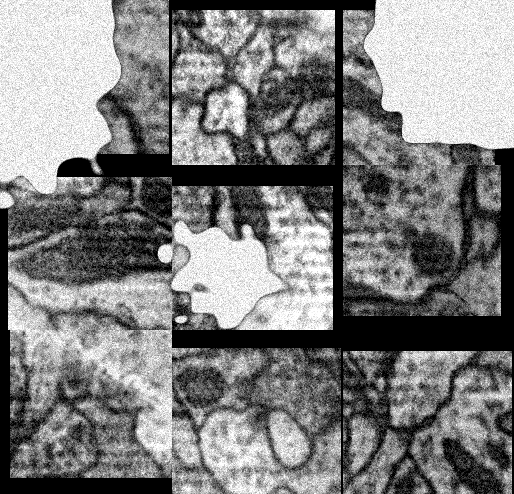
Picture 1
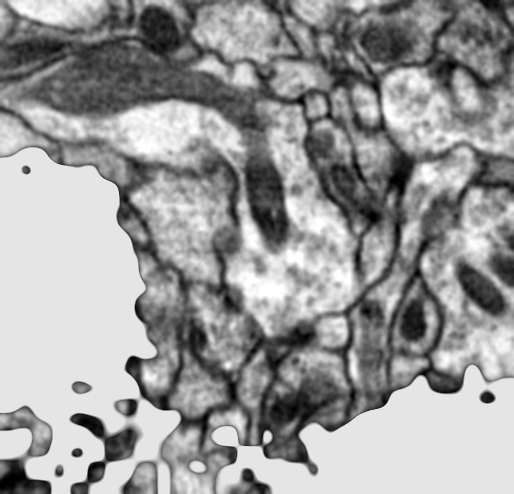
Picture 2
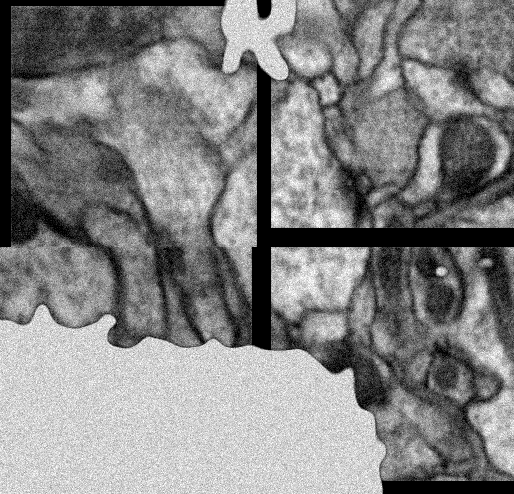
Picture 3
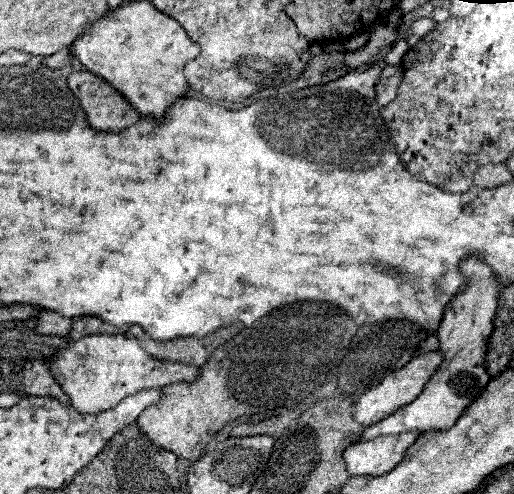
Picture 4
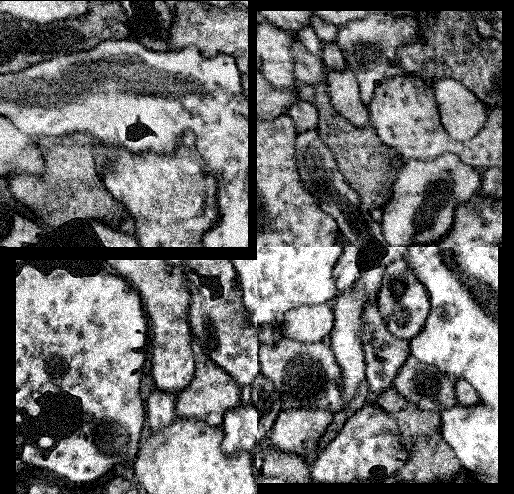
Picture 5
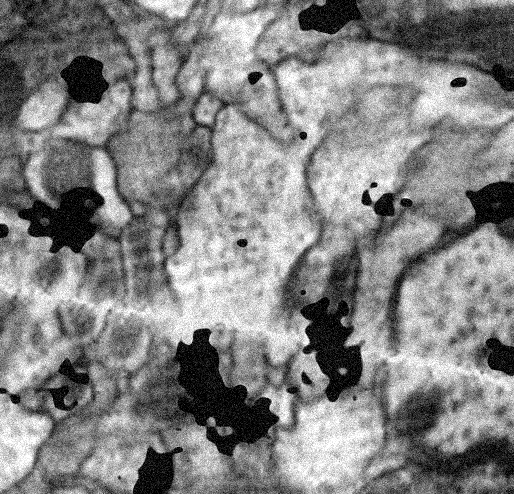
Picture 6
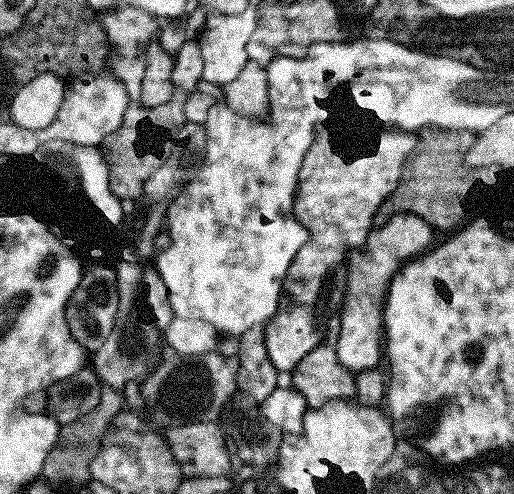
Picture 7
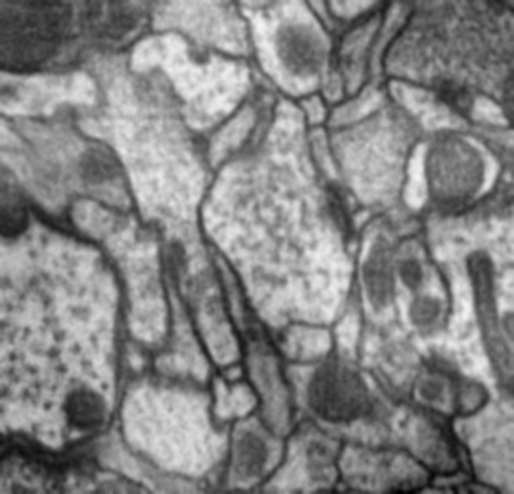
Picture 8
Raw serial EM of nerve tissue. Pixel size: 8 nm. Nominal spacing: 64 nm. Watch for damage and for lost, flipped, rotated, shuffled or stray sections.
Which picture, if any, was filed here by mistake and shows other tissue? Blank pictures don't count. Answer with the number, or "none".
4

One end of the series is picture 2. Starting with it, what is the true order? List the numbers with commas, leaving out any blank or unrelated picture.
2, 1, 5, 7, 6, 3, 8

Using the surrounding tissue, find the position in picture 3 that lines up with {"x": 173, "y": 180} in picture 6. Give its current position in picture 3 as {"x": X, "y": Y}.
{"x": 361, "y": 159}

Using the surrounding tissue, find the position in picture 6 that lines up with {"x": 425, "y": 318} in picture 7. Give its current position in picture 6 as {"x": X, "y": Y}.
{"x": 433, "y": 320}

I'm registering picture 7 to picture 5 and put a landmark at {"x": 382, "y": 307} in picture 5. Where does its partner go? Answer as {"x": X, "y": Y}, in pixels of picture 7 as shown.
{"x": 114, "y": 319}

